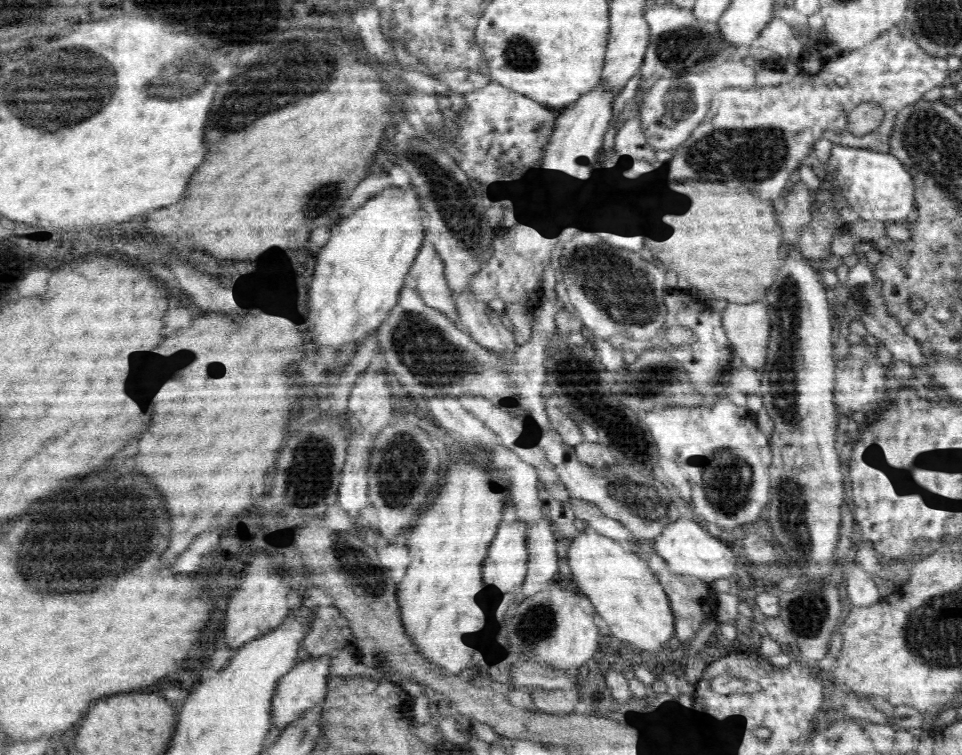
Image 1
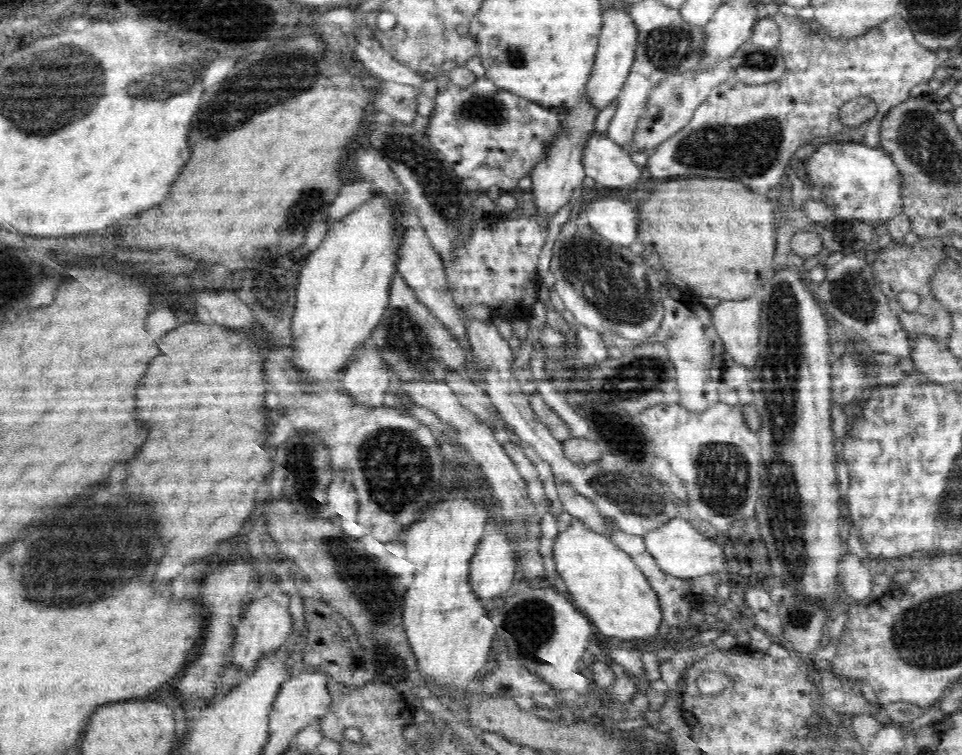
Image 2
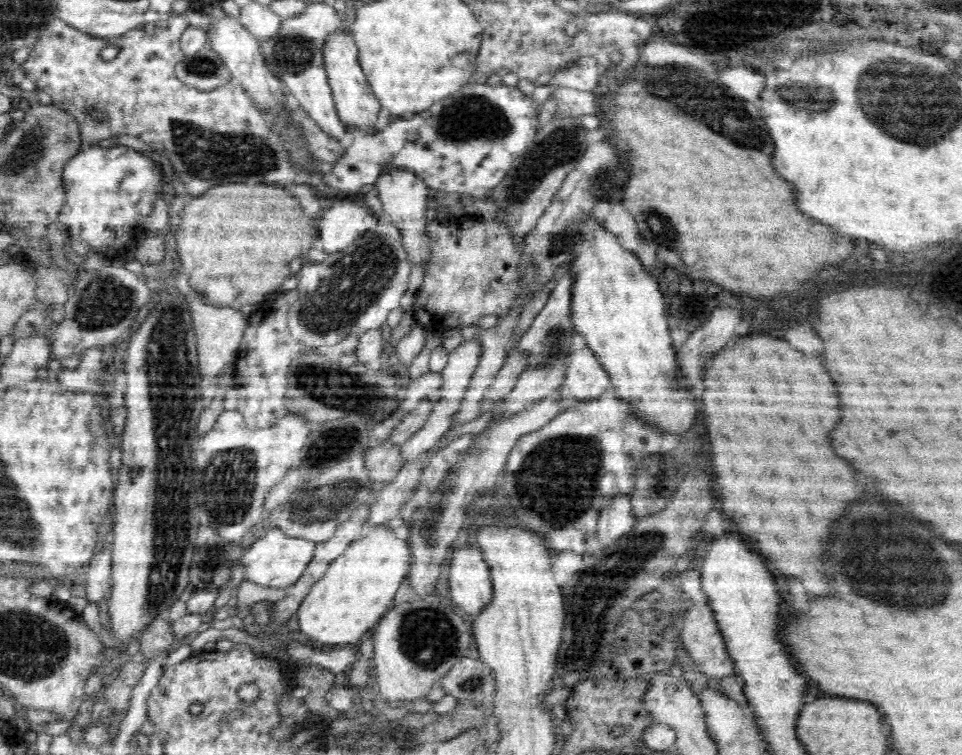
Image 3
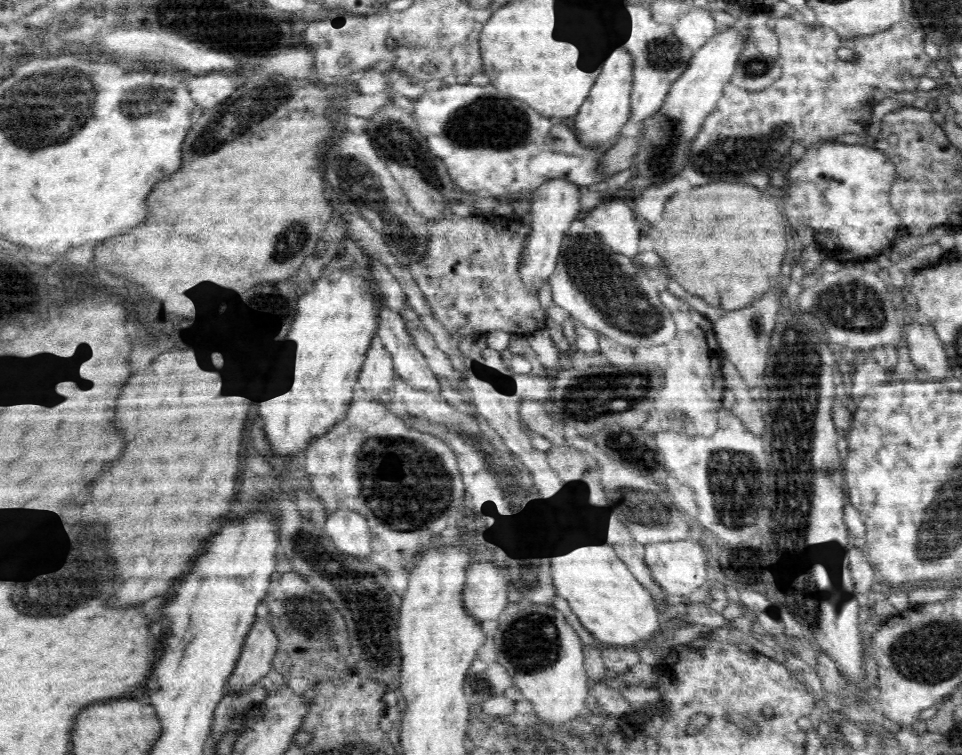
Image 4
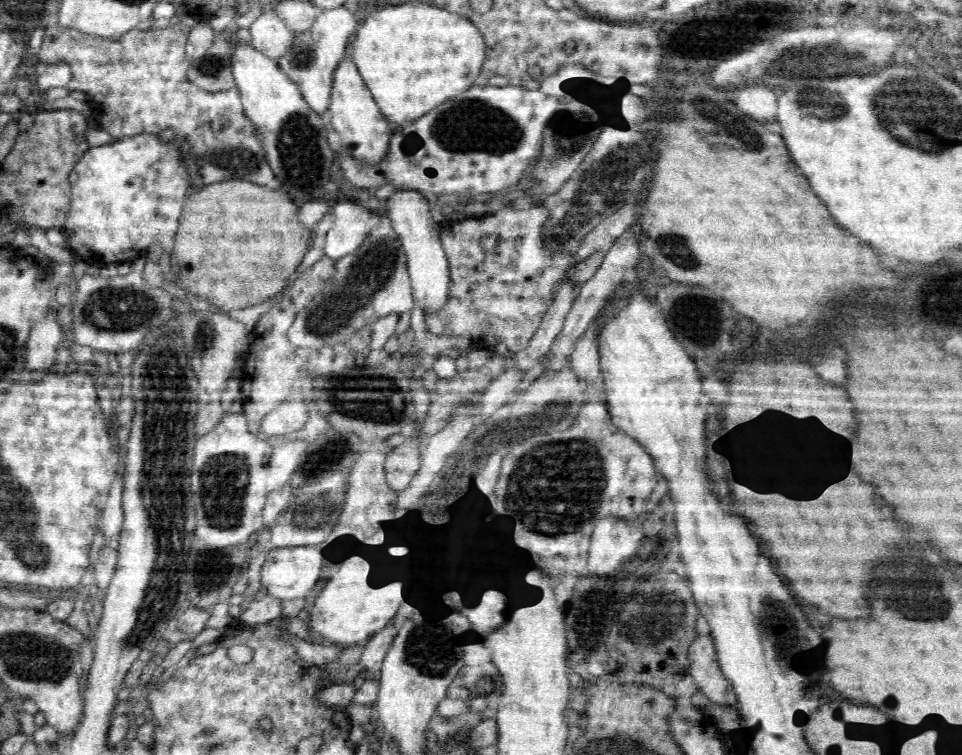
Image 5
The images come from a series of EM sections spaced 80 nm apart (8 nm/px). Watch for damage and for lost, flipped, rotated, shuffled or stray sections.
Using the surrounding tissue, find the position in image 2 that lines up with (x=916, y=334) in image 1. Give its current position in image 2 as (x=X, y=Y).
(x=909, y=329)

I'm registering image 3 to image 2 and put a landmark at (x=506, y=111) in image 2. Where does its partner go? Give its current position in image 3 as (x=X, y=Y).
(x=448, y=116)

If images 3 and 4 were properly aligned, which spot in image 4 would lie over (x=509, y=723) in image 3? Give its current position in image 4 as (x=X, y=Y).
(x=452, y=723)

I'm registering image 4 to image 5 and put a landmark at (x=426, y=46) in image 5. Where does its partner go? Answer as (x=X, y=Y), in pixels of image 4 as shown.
(x=535, y=46)

